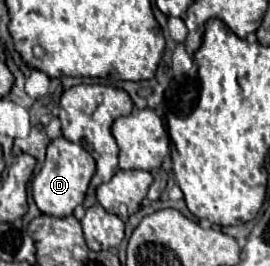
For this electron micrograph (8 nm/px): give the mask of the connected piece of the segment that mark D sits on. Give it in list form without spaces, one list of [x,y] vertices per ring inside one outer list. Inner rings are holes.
[[[63,136],[51,140],[47,146],[47,158],[31,182],[31,192],[37,208],[47,216],[57,218],[73,214],[75,206],[83,204],[93,174],[95,174],[95,160],[81,144],[69,142]]]

